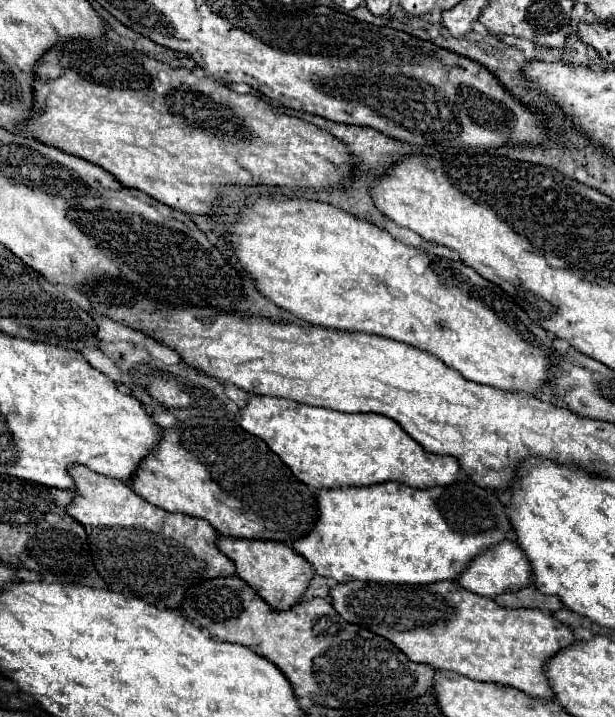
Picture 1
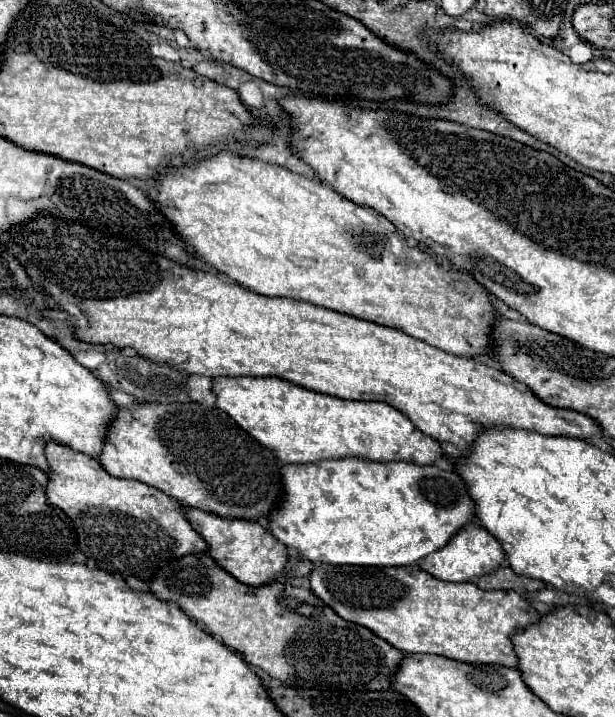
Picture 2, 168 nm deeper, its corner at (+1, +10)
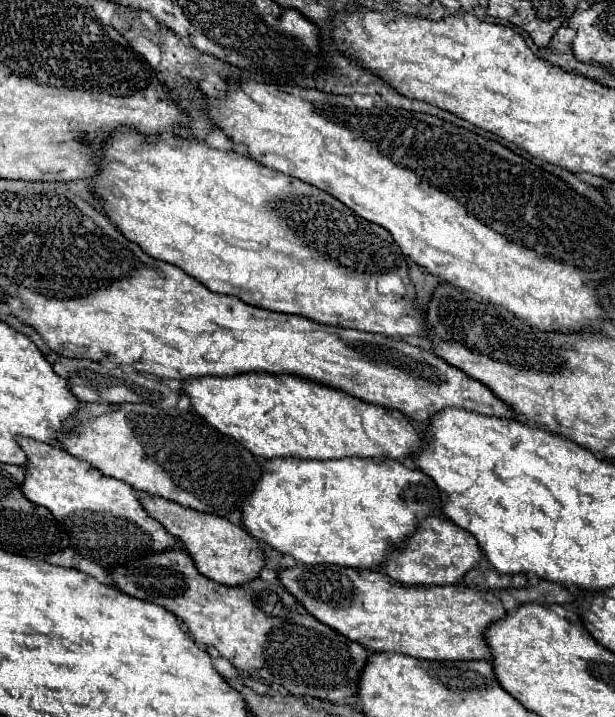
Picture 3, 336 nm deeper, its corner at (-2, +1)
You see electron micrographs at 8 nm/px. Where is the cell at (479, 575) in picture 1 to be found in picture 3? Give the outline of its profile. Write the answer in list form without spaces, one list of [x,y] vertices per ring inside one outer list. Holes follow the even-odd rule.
[[[431,516],[419,524],[419,532],[407,540],[401,552],[391,556],[391,560],[383,566],[383,570],[393,580],[403,584],[447,586],[459,584],[465,578],[465,574],[471,568],[475,568],[481,560],[483,560],[481,546],[477,546],[477,540],[467,530],[461,530],[447,518]]]

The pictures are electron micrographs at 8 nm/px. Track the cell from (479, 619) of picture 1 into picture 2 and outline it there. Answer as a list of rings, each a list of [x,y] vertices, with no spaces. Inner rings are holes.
[[[318,565],[308,575],[310,591],[332,607],[342,619],[358,623],[374,631],[396,649],[404,653],[432,653],[458,659],[464,663],[498,663],[516,667],[516,653],[510,635],[538,621],[536,609],[532,609],[524,597],[516,591],[482,591],[474,583],[446,583],[434,579],[416,565],[406,569],[370,569],[358,565]]]

